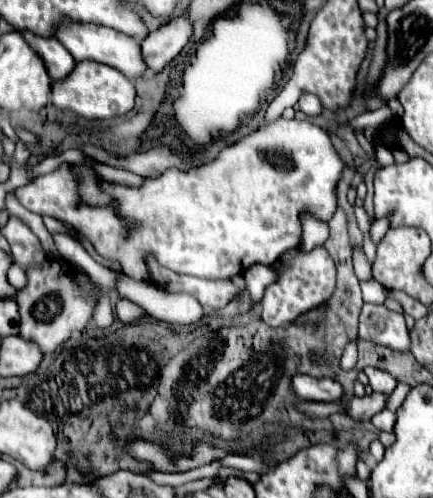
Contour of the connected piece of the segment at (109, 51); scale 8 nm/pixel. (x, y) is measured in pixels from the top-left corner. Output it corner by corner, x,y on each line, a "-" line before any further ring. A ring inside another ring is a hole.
65,24
65,28
61,28
61,32
57,32
57,40
61,40
61,44
65,44
65,48
69,48
71,56
77,62
95,60
95,62
117,68
127,78
139,78
147,70
147,66
141,58
139,42
131,36
125,36
123,32
117,32
115,28
107,28
107,26
99,26
99,24

